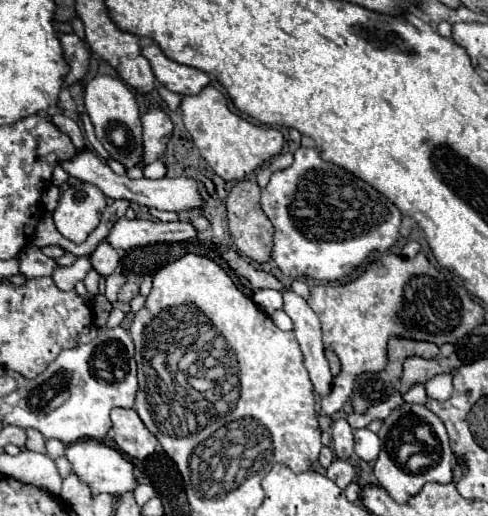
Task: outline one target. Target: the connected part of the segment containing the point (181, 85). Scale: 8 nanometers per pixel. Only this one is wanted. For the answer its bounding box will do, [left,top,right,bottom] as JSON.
[143,45,211,97]

